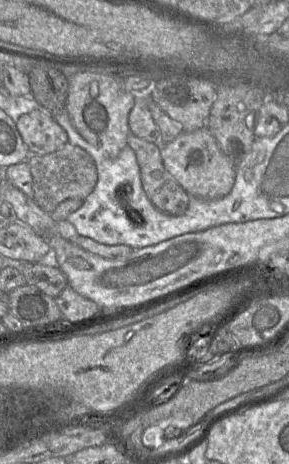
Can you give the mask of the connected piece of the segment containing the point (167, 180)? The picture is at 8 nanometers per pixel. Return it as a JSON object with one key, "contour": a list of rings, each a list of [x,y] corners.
{"contour":[[[129,134],[127,145],[136,156],[142,187],[151,203],[168,215],[182,215],[189,205],[189,194],[165,169],[161,147]]]}

